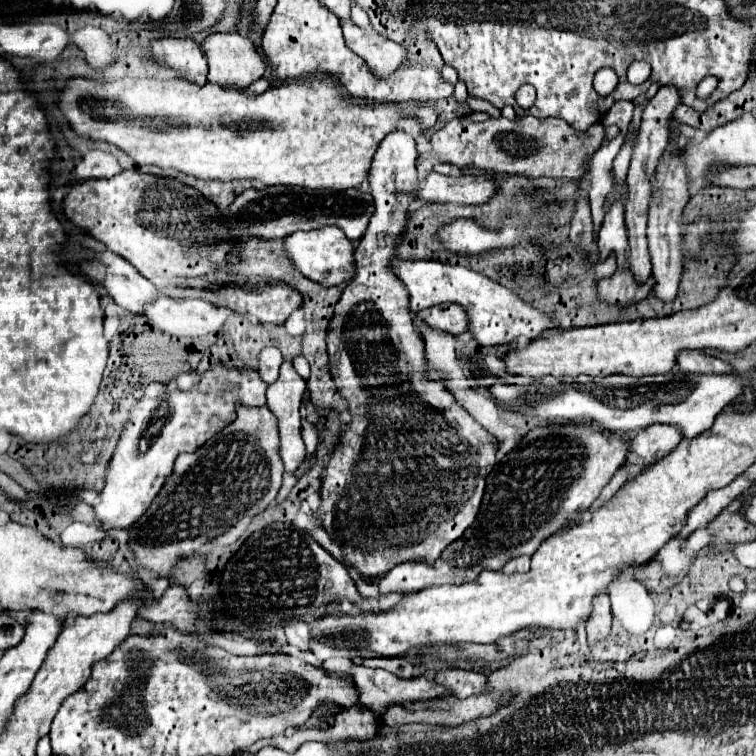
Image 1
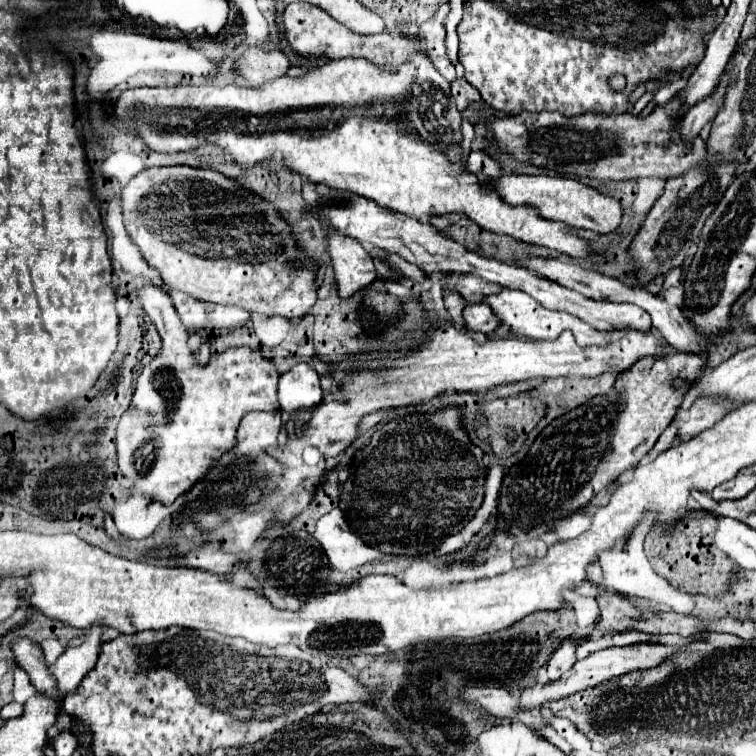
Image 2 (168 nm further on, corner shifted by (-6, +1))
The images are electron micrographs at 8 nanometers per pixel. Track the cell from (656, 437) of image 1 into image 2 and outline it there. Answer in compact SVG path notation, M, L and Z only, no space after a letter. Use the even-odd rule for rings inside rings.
M694 401L694 405L690 409L680 407L672 421L676 425L678 441L688 441L688 439L696 437L700 431L716 425L734 407L736 407L736 403L728 403L728 401L718 401L718 403Z

